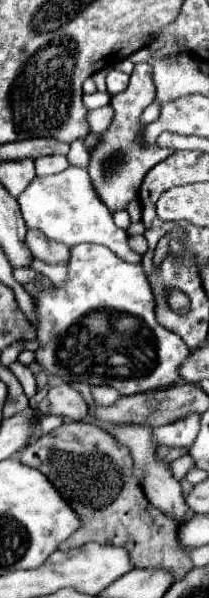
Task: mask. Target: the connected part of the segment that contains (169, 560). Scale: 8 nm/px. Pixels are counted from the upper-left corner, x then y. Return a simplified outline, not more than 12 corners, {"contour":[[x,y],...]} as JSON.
{"contour":[[94,423],[18,455],[82,525],[58,549],[124,547],[136,569],[190,571],[178,523]]}

